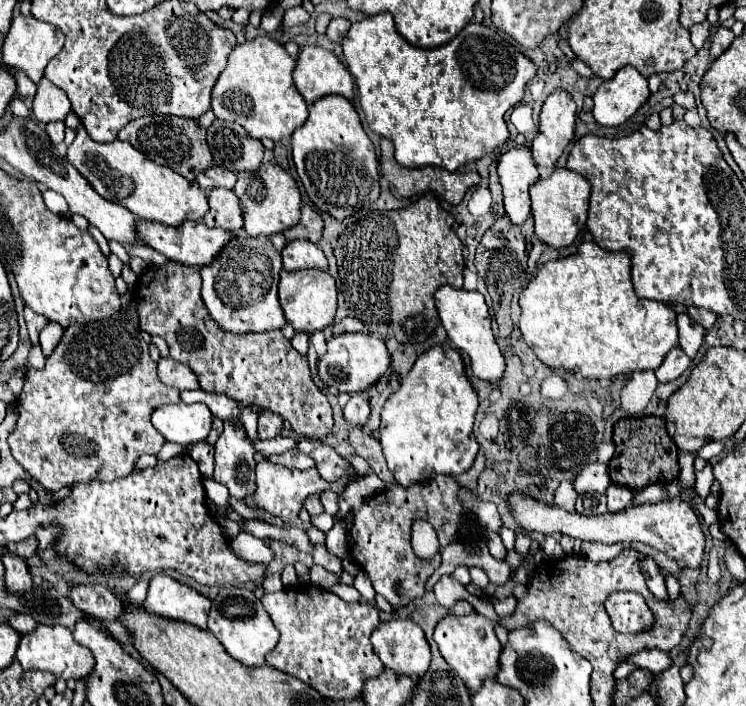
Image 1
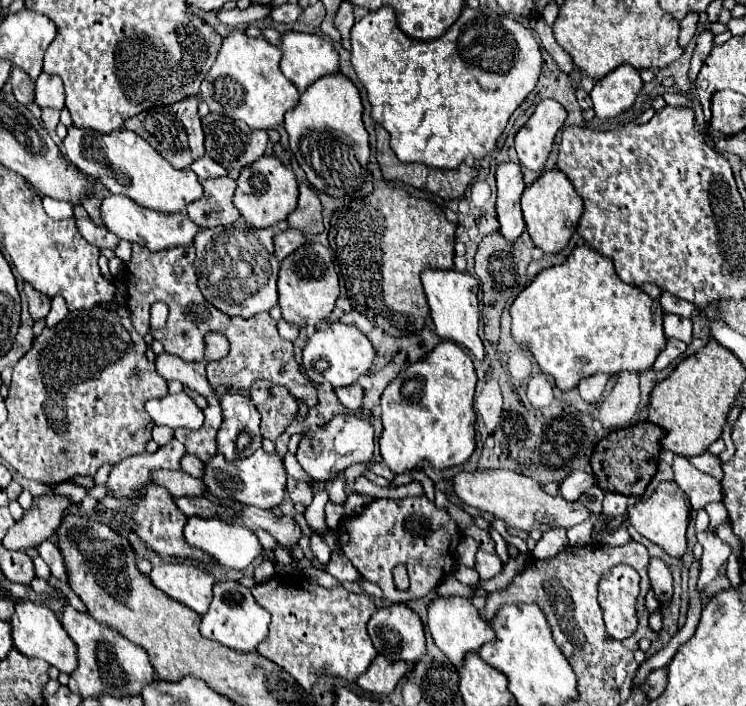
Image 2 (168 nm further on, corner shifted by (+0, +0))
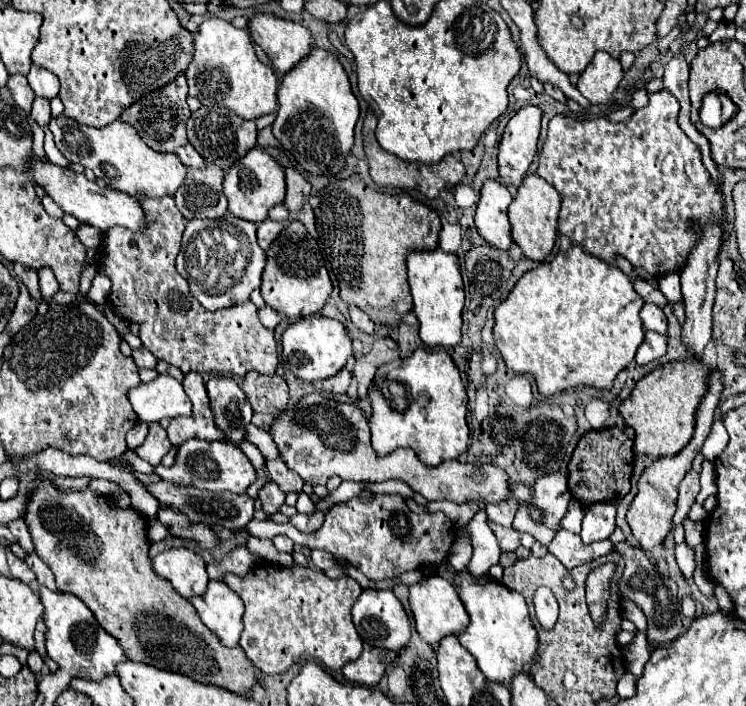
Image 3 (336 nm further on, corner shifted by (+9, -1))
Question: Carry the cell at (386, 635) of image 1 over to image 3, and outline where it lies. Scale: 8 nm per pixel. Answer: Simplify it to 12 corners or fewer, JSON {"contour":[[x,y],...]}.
{"contour":[[363,589],[351,609],[359,637],[397,653],[411,623],[391,589]]}

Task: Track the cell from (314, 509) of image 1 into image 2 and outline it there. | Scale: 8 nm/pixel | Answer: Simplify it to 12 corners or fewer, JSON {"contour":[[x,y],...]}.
{"contour":[[288,476],[292,502],[310,506],[314,492],[308,484]]}

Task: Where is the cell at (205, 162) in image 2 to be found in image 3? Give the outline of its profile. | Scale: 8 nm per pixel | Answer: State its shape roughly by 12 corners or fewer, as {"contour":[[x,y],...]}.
{"contour":[[189,143],[177,157],[185,167],[203,167],[203,157]]}

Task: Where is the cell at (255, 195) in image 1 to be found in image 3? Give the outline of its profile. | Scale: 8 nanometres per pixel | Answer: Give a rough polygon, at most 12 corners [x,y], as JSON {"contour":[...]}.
{"contour":[[253,147],[231,165],[229,211],[251,223],[285,199],[285,173]]}

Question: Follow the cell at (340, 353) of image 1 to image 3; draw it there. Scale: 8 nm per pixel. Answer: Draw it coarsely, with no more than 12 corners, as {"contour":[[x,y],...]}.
{"contour":[[303,317],[281,335],[281,365],[333,377],[353,355],[337,319]]}

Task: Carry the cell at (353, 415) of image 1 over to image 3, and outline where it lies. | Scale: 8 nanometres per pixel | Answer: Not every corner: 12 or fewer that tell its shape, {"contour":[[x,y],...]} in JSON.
{"contour":[[347,369],[325,379],[323,389],[333,395],[347,393],[351,373]]}

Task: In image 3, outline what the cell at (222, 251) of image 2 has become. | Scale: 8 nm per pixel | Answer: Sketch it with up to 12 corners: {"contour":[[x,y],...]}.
{"contour":[[231,213],[187,221],[177,271],[207,311],[249,301],[265,251]]}

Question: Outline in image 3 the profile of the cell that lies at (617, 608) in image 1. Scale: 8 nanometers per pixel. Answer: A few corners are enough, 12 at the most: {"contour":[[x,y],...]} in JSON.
{"contour":[[613,563],[591,571],[587,605],[595,623],[603,623]]}

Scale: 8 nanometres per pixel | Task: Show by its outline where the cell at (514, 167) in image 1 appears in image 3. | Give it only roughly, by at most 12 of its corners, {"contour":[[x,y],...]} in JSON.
{"contour":[[487,181],[475,211],[479,235],[507,251],[511,227],[507,187]]}

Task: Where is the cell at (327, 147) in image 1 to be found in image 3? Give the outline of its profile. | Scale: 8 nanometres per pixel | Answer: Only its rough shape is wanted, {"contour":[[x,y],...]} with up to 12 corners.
{"contour":[[321,47],[283,75],[277,141],[311,175],[339,173],[359,101]]}

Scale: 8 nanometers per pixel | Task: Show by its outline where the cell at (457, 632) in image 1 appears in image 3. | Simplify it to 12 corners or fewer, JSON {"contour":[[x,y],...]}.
{"contour":[[439,575],[409,587],[417,633],[433,647],[469,615]]}

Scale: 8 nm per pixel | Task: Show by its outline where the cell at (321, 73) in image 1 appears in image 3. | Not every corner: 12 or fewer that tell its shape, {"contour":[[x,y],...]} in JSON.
{"contour":[[255,13],[247,29],[281,73],[313,47],[303,25]]}

